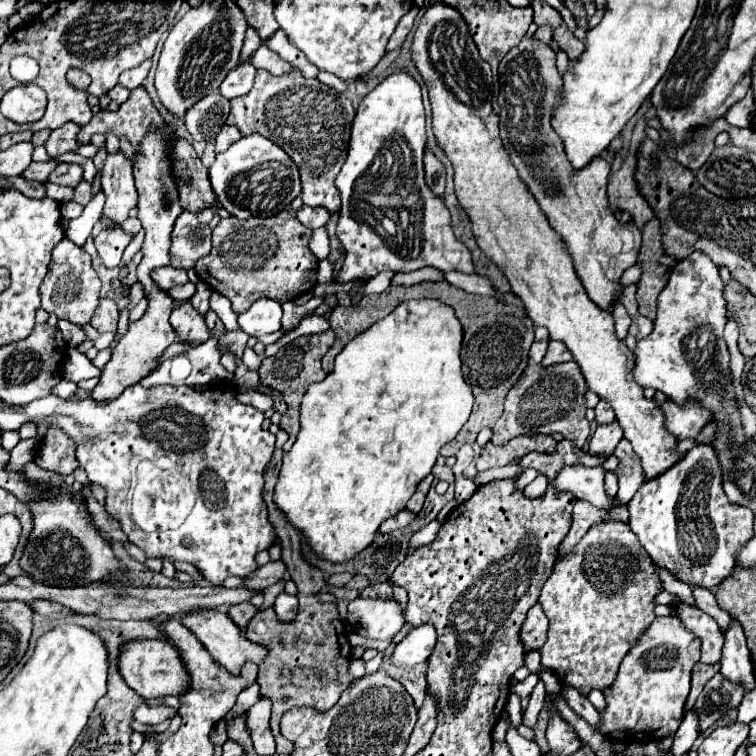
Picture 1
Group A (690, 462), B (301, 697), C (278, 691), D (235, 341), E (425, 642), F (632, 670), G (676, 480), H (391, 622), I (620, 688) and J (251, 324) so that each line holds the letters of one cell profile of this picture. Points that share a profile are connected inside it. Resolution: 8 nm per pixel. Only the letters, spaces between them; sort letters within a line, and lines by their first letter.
A G
B C
D
E
F I
H
J

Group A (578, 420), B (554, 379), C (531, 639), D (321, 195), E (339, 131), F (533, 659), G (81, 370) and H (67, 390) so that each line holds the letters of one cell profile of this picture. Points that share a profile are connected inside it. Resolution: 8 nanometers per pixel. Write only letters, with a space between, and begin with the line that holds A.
A B
C
D E
F
G
H

